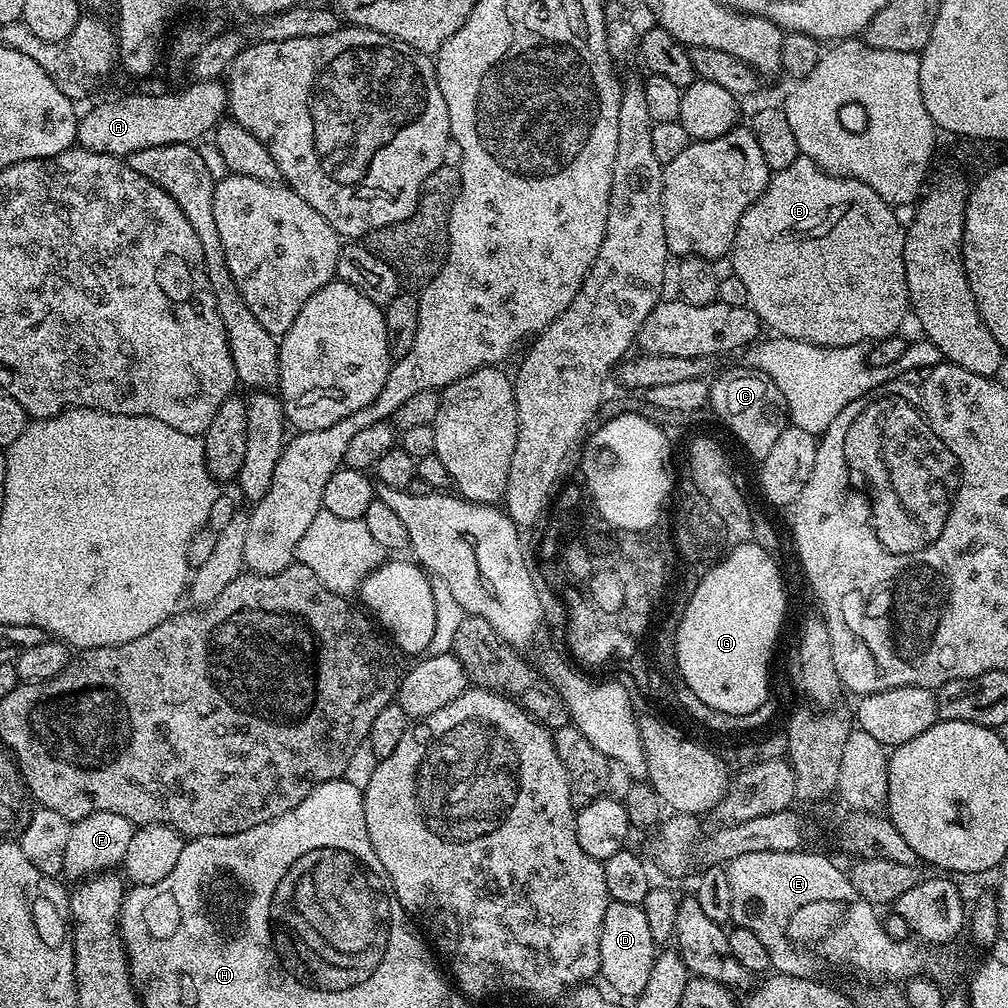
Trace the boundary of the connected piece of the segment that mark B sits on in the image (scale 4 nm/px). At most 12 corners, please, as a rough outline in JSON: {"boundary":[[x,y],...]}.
{"boundary":[[800,156],[731,271],[773,333],[845,348],[909,315],[902,220]]}

